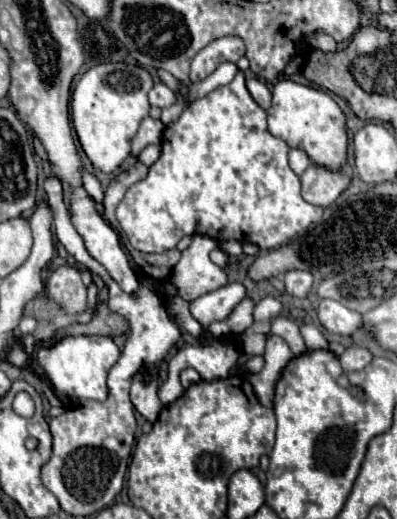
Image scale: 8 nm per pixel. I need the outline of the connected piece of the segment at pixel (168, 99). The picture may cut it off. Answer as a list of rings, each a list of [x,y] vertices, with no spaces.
[[[154,83],[152,91],[150,91],[150,103],[156,107],[168,107],[174,103],[174,91],[168,89],[164,83]]]

